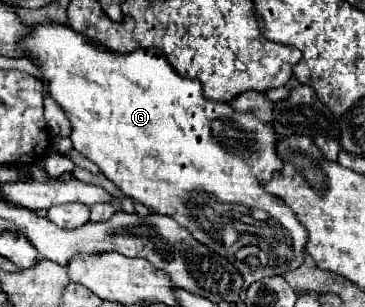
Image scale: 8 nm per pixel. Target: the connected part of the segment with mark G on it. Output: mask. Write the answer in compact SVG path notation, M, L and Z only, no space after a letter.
M58 24L34 26L24 44L32 62L42 70L42 82L48 86L48 94L64 108L72 122L74 150L92 160L134 202L158 214L172 216L188 228L200 244L224 256L244 274L246 288L266 276L282 276L304 262L306 228L298 222L292 208L262 188L264 182L282 172L282 160L276 156L276 134L270 124L252 114L236 112L230 104L208 100L202 84L176 74L164 52L156 48L116 54L92 46L72 28Z

